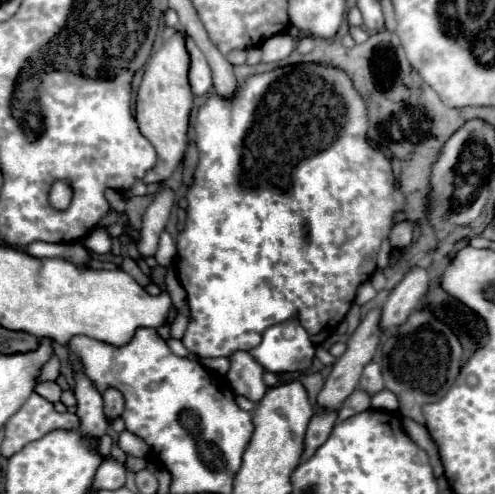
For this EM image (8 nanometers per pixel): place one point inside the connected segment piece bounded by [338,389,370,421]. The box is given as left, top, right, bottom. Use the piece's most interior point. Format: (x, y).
(359, 401)

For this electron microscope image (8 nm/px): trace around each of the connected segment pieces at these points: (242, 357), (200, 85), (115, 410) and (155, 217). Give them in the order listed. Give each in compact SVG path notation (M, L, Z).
M236 351L230 355L230 371L226 379L236 395L244 395L246 399L258 403L266 393L262 373L264 369L248 351Z
M188 37L188 53L192 55L192 71L190 71L190 85L196 97L206 95L212 89L212 71L204 57L204 53L196 47L196 43Z
M108 387L108 389L102 393L102 397L104 397L104 413L108 415L108 421L120 417L122 411L124 411L124 403L126 403L126 401L124 401L124 395L122 395L118 389Z
M164 187L164 189L154 197L154 201L150 203L150 207L146 209L144 219L142 219L142 229L140 229L140 237L142 237L142 239L140 239L140 243L138 243L140 255L150 257L150 255L156 253L156 249L158 249L158 239L160 239L160 233L164 231L166 223L168 223L172 203L174 203L174 191Z

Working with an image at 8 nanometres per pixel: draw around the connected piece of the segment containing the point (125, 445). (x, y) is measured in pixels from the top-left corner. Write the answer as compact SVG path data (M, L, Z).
M130 431L120 433L120 447L128 455L134 455L134 457L148 457L148 453L150 453L150 445L144 439L140 439L138 435L130 433Z

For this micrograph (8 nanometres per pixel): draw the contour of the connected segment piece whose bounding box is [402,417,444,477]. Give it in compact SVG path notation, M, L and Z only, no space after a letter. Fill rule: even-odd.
M408 417L402 419L402 425L404 425L406 435L408 435L420 449L424 449L424 451L428 453L430 465L432 465L432 469L434 469L434 477L440 477L440 475L444 473L444 469L442 469L442 463L440 463L438 449L436 449L436 445L434 445L434 441L430 439L426 427L420 425L420 423L416 423L416 421L412 421L412 419L408 419Z

